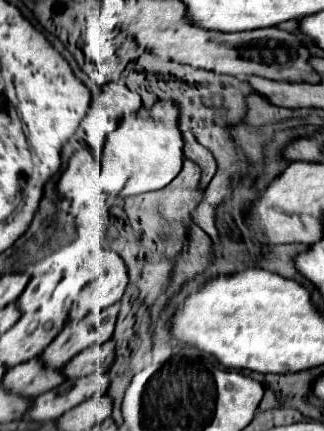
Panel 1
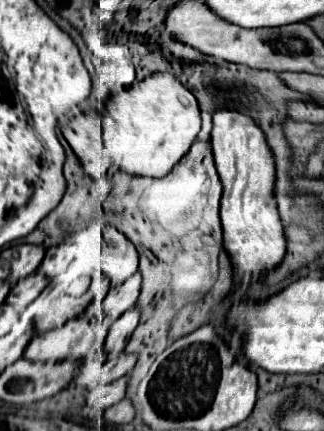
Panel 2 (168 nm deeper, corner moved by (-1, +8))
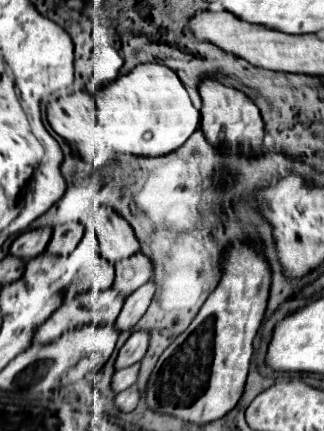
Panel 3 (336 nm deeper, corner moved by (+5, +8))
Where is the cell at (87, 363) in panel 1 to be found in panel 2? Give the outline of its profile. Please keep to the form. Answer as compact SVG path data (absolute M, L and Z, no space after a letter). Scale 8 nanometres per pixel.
M132 308L128 312L124 312L108 330L108 336L106 336L106 344L104 344L104 350L108 356L112 354L122 354L130 334L134 332L134 328L138 326L138 310Z

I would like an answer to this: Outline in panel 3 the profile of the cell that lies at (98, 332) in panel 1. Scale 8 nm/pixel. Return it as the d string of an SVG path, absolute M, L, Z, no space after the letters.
M138 252L116 264L114 288L118 292L124 292L124 296L128 296L138 286L146 284L150 278L152 278L152 260L148 260L148 256L144 256L142 252Z

